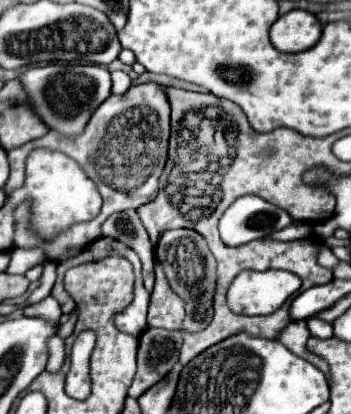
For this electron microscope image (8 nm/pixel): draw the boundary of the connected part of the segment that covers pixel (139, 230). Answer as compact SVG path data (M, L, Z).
M125 210L125 212L111 214L103 224L103 236L117 238L119 242L129 242L129 248L135 250L137 256L141 258L145 288L149 288L149 282L155 282L155 274L153 274L155 260L153 260L153 254L151 254L149 234L143 228L137 212Z

